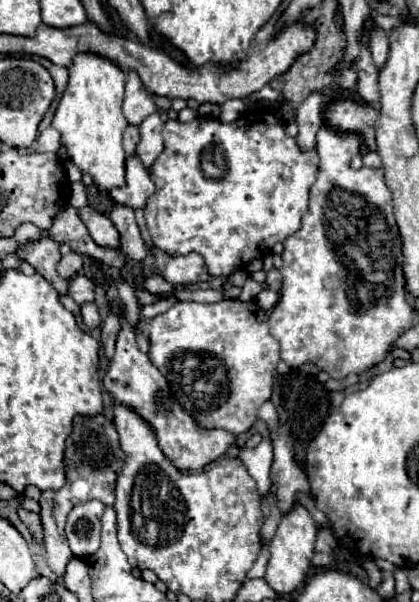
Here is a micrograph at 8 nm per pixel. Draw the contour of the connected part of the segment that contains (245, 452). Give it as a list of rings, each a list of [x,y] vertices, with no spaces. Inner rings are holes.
[[[263,438],[263,442],[255,448],[239,448],[239,458],[245,464],[247,472],[253,476],[253,480],[257,482],[258,492],[261,496],[269,494],[271,488],[271,480],[269,480],[269,470],[271,470],[271,462],[273,462],[273,448],[271,448],[271,440]]]

